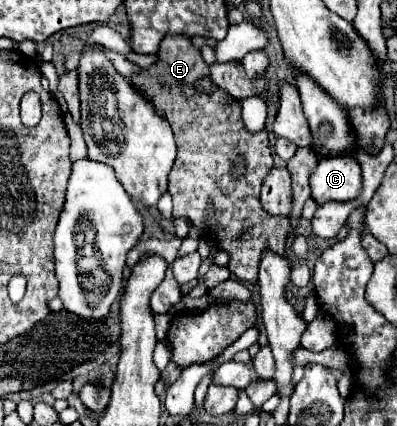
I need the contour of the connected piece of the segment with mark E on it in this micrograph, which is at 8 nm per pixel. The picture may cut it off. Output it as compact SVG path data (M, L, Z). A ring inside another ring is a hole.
M168 35L164 37L164 41L160 43L158 49L158 63L142 69L138 73L132 73L130 81L132 87L140 89L140 93L144 93L152 103L154 109L168 119L172 133L176 137L176 145L178 145L178 157L176 163L170 171L170 195L174 201L174 217L184 217L193 226L203 227L206 208L210 203L214 205L214 217L208 221L207 228L203 231L203 237L209 237L220 251L226 251L230 261L228 261L228 269L240 279L240 281L248 281L248 283L258 283L258 267L260 267L260 257L264 253L264 249L274 251L276 255L286 257L286 231L288 231L288 219L280 217L280 215L268 215L266 211L262 211L260 207L260 187L264 177L268 175L268 171L274 167L274 159L272 159L272 149L270 149L270 141L268 141L268 133L266 129L258 131L258 133L250 133L244 127L242 121L242 109L240 109L240 101L230 97L228 91L220 89L216 83L212 83L210 91L200 91L196 89L196 83L200 79L210 79L210 65L204 63L202 53L198 47L192 45L192 39L188 35ZM242 157L246 163L246 171L244 175L236 177L232 173L232 163Z

